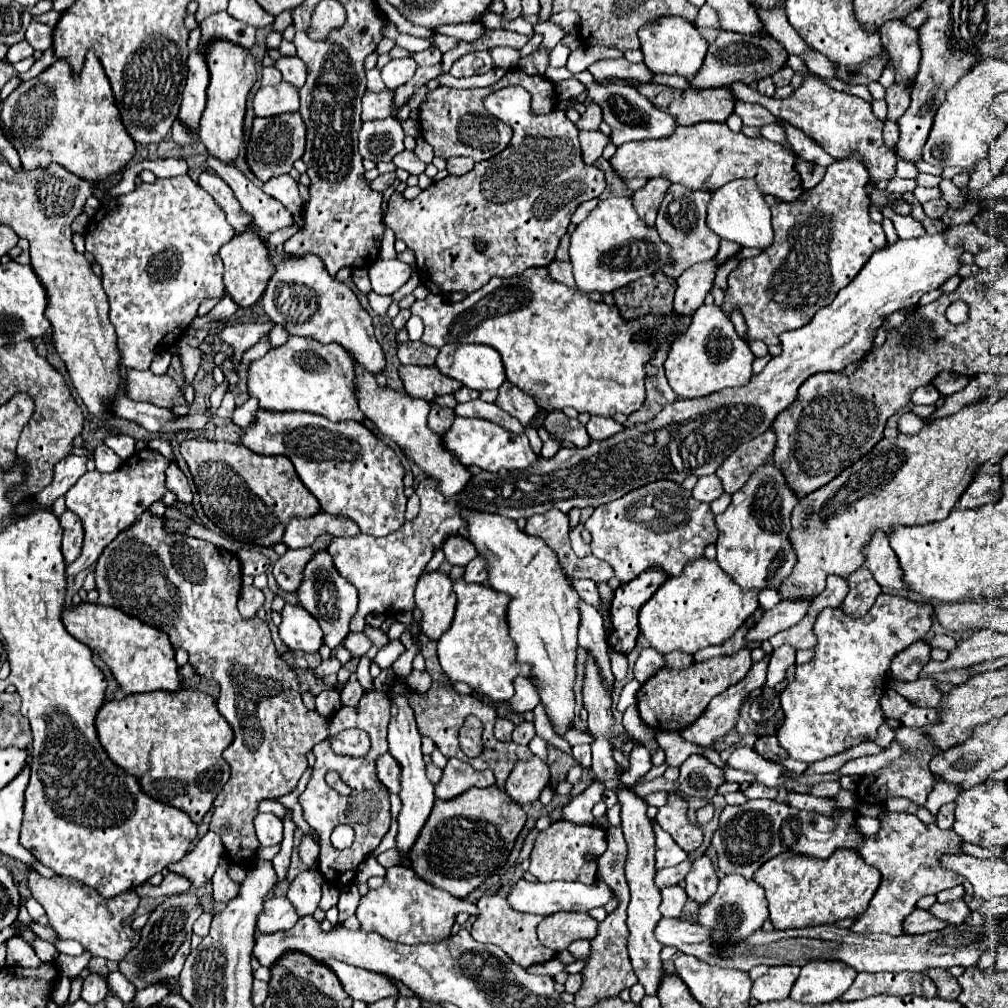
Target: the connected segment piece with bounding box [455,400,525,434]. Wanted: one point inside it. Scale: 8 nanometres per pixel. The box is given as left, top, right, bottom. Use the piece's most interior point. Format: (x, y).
(478, 408)

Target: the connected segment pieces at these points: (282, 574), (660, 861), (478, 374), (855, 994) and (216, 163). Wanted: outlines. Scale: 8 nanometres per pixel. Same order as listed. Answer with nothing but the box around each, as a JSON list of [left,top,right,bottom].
[[273,534,331,592],[654,825,687,870],[437,344,505,390],[841,972,937,1000],[207,158,293,234]]

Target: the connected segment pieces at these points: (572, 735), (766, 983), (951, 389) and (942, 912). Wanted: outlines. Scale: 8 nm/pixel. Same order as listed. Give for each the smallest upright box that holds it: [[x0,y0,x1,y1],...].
[[565,730,591,746],[751,964,799,1002],[932,372,969,396],[929,900,971,924]]

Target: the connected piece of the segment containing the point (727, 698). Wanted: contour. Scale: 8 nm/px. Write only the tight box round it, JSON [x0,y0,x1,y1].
[681,654,771,748]

